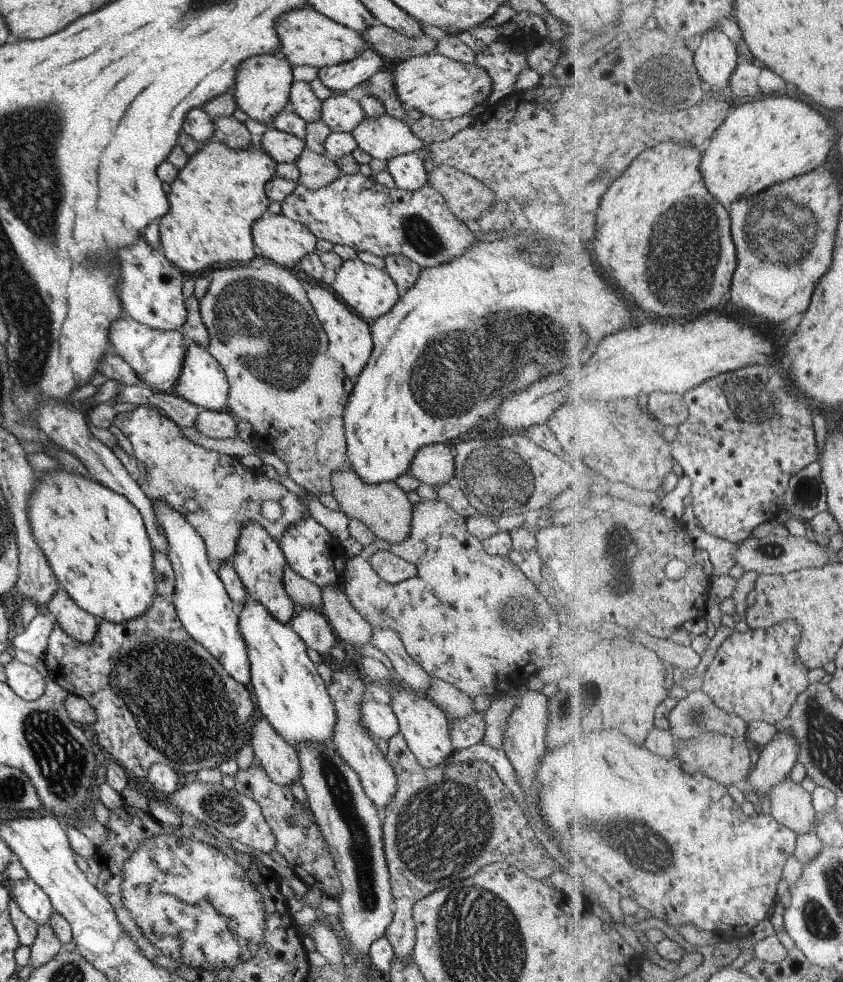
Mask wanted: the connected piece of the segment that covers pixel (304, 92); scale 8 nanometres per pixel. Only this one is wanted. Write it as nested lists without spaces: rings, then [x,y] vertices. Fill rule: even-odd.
[[[293,81],[291,83],[288,107],[306,123],[320,118],[321,101],[313,94],[308,82]]]

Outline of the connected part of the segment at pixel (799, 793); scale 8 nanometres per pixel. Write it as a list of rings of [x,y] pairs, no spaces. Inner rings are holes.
[[[787,777],[781,785],[770,790],[771,814],[797,834],[817,833],[817,814],[812,794]]]

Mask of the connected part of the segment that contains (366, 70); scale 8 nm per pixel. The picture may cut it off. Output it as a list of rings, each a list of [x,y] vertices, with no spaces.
[[[367,46],[364,49],[361,49],[352,61],[342,62],[318,69],[316,78],[319,79],[325,87],[332,90],[333,94],[339,94],[347,92],[347,90],[356,87],[363,81],[367,81],[372,74],[375,74],[378,70],[382,70],[381,66],[383,66],[383,60],[381,60],[381,57],[373,49]]]

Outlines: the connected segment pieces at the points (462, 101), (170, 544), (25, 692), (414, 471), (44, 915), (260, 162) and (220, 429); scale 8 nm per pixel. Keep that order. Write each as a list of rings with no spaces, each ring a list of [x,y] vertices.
[[[433,51],[399,62],[391,72],[397,98],[403,108],[416,108],[434,119],[463,116],[489,96],[491,81],[483,67],[473,63],[452,61]]]
[[[151,501],[154,517],[166,540],[166,557],[174,574],[174,585],[169,596],[177,618],[185,632],[197,644],[214,656],[227,674],[239,684],[250,682],[249,661],[246,646],[238,632],[238,616],[235,605],[227,596],[219,577],[206,555],[204,542],[195,529],[163,501]]]
[[[17,659],[4,665],[4,675],[9,688],[23,700],[32,701],[43,694],[45,678],[35,668]]]
[[[433,443],[415,451],[408,472],[419,482],[434,488],[454,476],[454,456],[446,443]]]
[[[29,878],[14,881],[11,896],[25,916],[34,920],[37,925],[47,923],[52,906],[47,895]]]
[[[254,139],[254,142],[244,149],[231,149],[222,142],[209,140],[205,141],[197,149],[195,154],[188,157],[187,162],[178,170],[175,180],[169,184],[169,192],[166,194],[168,202],[167,212],[159,219],[158,234],[159,242],[161,242],[162,253],[169,262],[172,262],[179,272],[183,274],[199,274],[207,268],[217,268],[217,266],[211,266],[211,264],[225,264],[225,262],[241,262],[241,264],[248,264],[248,262],[254,257],[253,254],[253,241],[251,236],[251,225],[257,220],[265,211],[270,203],[264,193],[265,183],[274,176],[274,170],[276,169],[276,162],[271,158],[270,154],[267,154],[260,146],[259,142]]]
[[[200,409],[193,428],[212,439],[233,439],[240,436],[233,416],[227,414],[226,409],[223,411]]]

